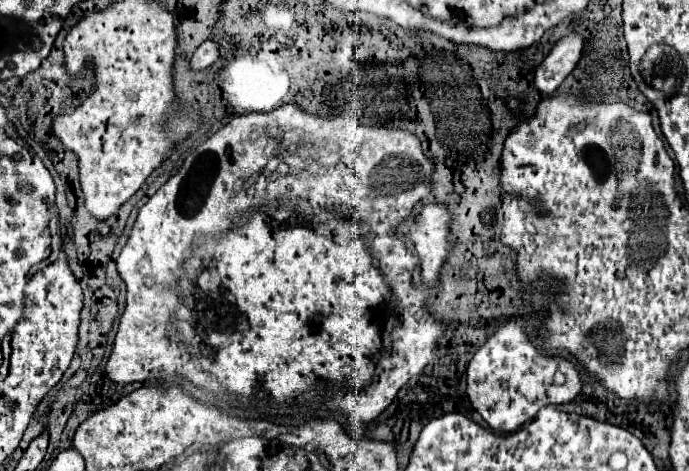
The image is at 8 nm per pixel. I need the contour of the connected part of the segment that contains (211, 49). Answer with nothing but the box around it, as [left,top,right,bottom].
[192,40,220,70]

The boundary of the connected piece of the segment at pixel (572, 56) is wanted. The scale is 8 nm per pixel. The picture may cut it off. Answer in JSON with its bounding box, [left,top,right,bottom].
[534,32,582,96]

